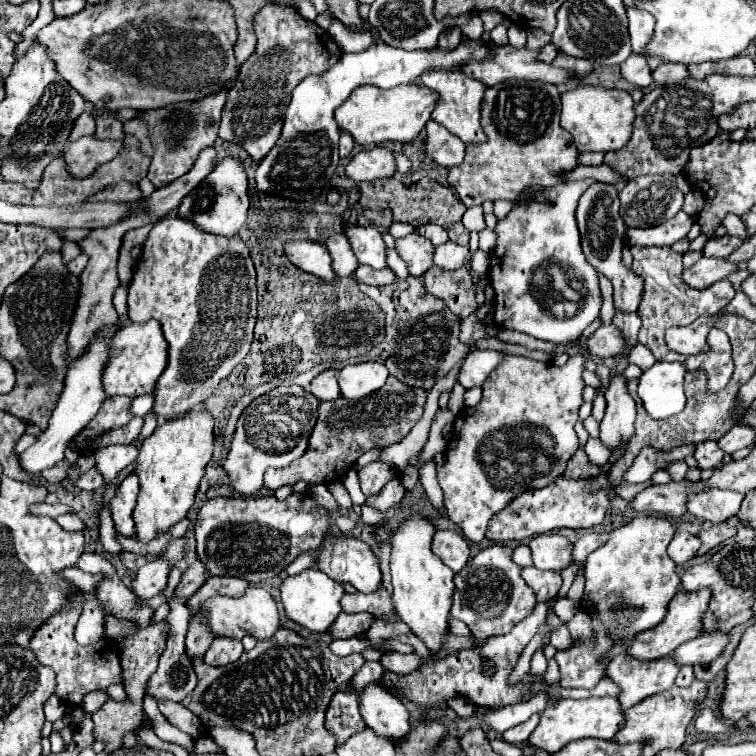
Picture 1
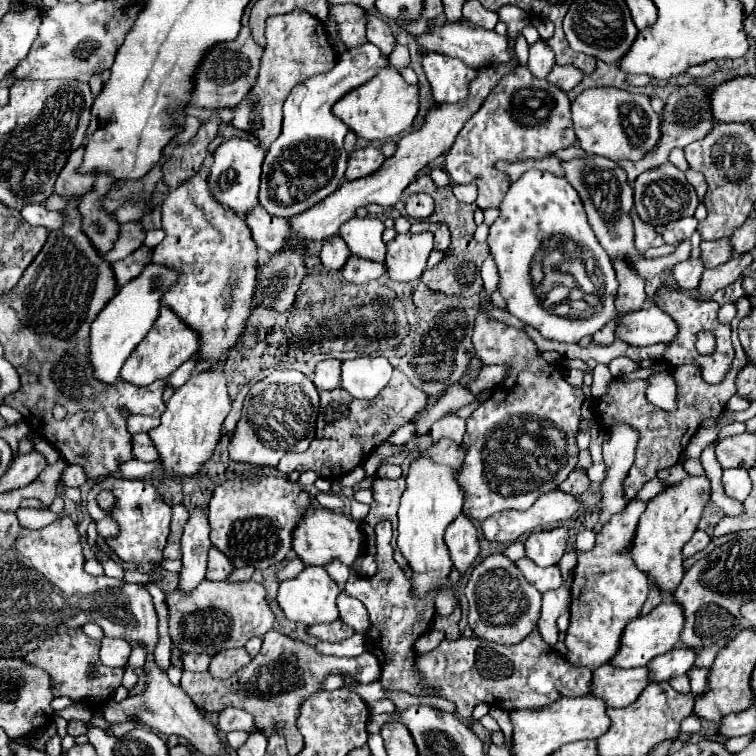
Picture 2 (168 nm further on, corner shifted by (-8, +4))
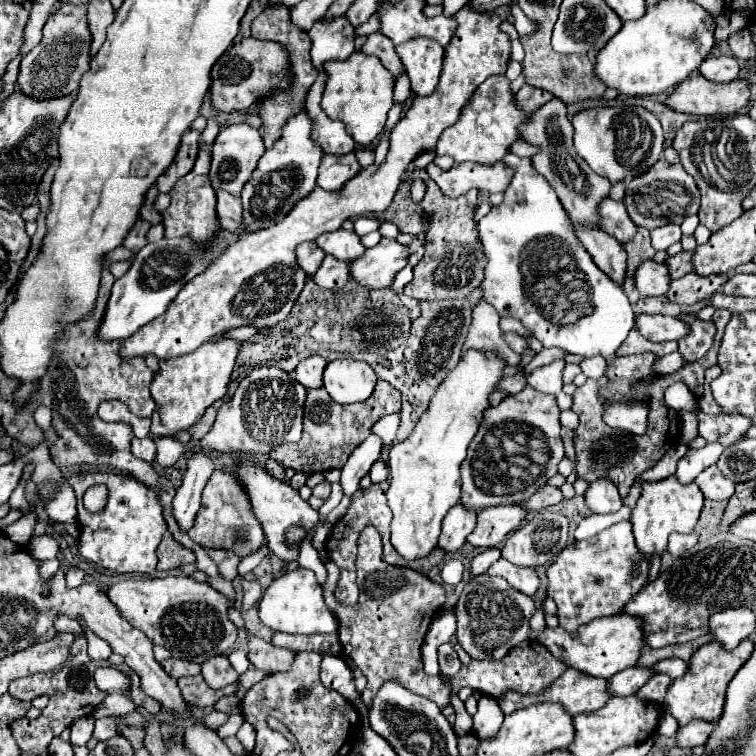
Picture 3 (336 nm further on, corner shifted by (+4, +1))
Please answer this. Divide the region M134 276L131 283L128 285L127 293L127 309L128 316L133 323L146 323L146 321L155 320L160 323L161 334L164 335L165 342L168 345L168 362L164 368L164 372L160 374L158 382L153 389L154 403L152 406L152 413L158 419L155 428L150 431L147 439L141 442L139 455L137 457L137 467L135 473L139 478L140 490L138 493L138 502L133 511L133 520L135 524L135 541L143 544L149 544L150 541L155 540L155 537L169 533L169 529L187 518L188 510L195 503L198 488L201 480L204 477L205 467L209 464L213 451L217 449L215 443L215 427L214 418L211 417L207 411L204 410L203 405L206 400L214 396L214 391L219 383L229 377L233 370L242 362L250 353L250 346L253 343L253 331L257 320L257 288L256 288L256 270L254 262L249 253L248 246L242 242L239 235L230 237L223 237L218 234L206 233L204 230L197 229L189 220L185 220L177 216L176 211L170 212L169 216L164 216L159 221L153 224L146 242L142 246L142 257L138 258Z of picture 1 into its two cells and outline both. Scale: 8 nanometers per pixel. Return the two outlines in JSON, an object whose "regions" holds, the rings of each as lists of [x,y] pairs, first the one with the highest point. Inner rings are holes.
{"regions":[[[[175,210],[153,224],[135,267],[128,285],[128,316],[133,323],[158,321],[168,345],[168,362],[153,389],[151,410],[159,425],[203,407],[206,400],[214,396],[219,383],[250,353],[257,320],[257,275],[248,246],[239,235],[223,237],[206,233],[177,216]]],[[[201,407],[184,414],[184,417],[156,425],[147,439],[141,442],[135,467],[140,482],[138,502],[133,511],[135,541],[149,544],[187,518],[205,475],[205,467],[211,460],[212,452],[217,449],[214,427],[214,418]]]]}

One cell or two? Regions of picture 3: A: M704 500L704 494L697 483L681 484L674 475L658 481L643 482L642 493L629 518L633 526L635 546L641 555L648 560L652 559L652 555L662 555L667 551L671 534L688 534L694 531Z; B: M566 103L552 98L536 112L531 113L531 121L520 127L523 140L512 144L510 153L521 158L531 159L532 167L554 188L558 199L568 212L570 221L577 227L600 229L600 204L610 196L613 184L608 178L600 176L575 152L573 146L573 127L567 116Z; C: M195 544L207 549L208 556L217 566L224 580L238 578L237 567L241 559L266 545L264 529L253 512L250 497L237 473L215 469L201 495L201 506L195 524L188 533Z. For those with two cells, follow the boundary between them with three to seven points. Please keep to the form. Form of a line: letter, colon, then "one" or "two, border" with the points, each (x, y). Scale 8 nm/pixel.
A: one
B: two, border (523, 140), (536, 145), (540, 150), (531, 159)
C: two, border (207, 549), (230, 550), (240, 559)

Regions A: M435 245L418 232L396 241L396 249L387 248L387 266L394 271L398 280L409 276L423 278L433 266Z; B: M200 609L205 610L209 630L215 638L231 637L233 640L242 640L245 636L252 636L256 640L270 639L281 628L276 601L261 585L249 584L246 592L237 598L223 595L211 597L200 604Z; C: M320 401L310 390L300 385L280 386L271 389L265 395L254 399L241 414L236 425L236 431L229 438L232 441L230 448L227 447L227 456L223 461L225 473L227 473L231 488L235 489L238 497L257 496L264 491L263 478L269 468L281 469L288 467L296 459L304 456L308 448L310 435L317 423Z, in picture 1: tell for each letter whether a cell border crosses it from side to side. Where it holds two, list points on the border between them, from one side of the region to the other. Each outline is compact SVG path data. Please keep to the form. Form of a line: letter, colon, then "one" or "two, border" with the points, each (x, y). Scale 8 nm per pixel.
A: two, border (395, 250), (407, 265), (409, 275)
B: one
C: one

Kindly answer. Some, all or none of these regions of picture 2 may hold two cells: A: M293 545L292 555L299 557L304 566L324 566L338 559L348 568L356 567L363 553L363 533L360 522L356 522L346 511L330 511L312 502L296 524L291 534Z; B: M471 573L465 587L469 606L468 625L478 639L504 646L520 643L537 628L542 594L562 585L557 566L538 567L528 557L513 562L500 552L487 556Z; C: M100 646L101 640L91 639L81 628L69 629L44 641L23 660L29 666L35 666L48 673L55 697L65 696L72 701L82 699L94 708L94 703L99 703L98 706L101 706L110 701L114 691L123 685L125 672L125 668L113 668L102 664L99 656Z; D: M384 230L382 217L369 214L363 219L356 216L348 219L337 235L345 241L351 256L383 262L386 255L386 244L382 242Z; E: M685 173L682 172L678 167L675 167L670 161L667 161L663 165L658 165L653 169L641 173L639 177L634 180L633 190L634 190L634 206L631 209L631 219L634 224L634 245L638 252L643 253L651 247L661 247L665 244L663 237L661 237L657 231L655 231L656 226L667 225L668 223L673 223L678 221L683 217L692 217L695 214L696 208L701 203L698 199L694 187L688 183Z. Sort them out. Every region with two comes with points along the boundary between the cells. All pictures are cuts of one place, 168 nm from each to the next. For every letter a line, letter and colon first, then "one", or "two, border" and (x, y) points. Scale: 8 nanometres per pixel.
A: one
B: two, border (513, 562), (521, 574), (541, 594)
C: one
D: one
E: two, border (634, 207), (639, 217), (654, 228)

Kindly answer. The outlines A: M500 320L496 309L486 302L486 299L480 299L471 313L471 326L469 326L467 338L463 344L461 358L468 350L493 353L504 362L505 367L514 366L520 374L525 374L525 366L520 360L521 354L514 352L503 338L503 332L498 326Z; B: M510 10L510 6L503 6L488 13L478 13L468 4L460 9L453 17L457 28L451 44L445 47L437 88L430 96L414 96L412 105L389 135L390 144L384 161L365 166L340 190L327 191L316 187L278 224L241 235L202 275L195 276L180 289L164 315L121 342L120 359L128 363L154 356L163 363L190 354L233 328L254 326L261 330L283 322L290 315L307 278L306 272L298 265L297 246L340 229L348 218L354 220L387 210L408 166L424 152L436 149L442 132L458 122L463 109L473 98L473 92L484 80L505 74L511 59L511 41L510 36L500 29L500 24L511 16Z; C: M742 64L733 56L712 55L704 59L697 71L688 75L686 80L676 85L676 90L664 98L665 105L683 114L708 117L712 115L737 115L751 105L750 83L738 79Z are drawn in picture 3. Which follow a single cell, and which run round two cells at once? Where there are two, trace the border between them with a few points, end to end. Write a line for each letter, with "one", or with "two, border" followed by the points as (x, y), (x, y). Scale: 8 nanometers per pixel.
A: one
B: one
C: two, border (696, 71), (713, 82), (737, 79)

